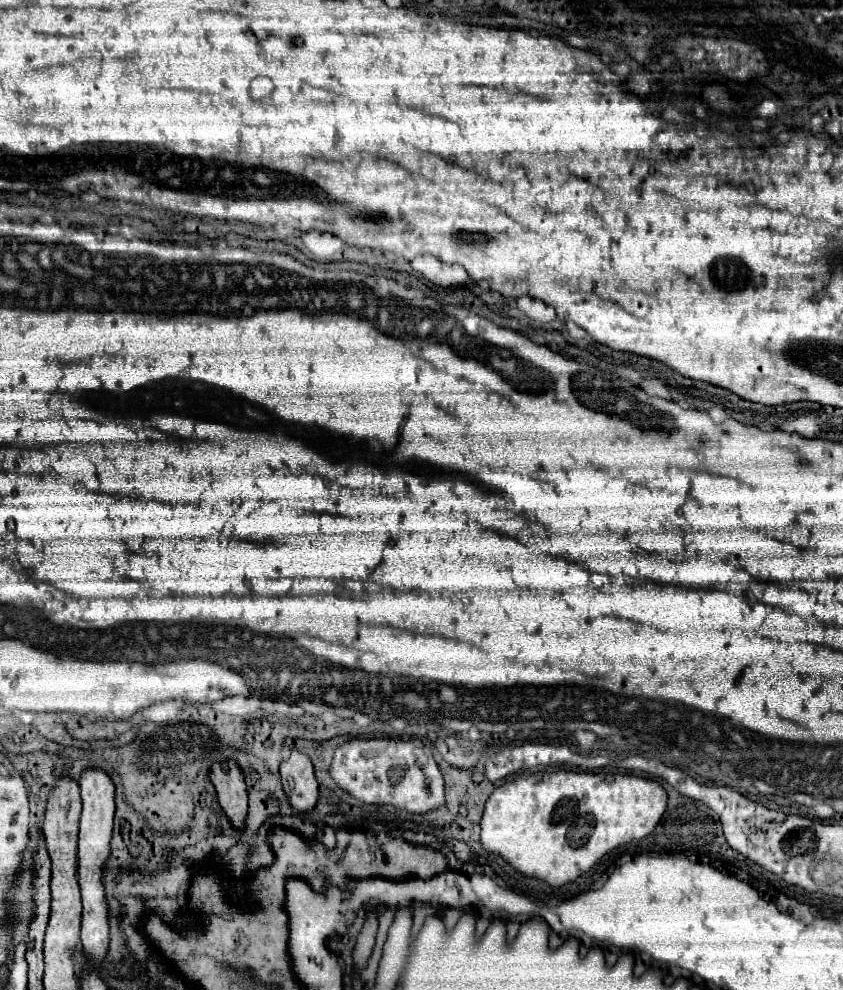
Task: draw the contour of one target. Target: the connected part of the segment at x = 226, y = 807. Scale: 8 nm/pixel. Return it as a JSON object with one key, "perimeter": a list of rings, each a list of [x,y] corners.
{"perimeter":[[[236,761],[228,763],[214,763],[210,771],[210,779],[218,793],[218,803],[232,823],[236,831],[246,829],[246,815],[248,815],[248,795],[242,771]]]}

